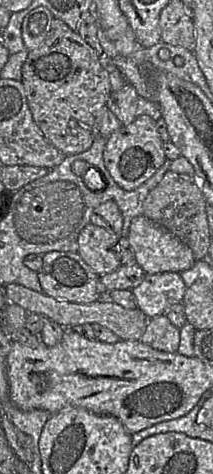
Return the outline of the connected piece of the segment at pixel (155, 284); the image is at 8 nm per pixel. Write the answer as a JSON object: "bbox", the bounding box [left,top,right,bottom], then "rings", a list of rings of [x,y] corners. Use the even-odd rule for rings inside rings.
{"bbox":[132,272,186,319],"rings":[[[161,272],[145,274],[132,293],[137,307],[150,319],[182,302],[186,288],[180,273]]]}

